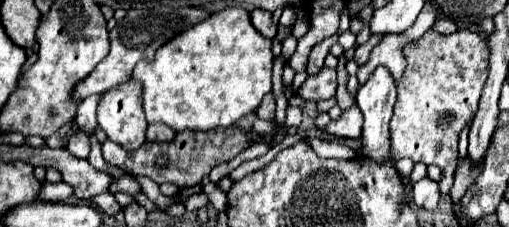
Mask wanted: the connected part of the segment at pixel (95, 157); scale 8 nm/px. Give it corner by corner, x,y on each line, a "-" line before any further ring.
89,133
89,140
91,140
91,152
89,152
87,160
91,162
91,166
95,166
97,170
109,170
109,172
111,172
111,174
115,174
117,178
119,178
119,176
127,176
127,174
123,174
123,172
115,170
113,166
107,166
107,162
103,162
103,156
101,156
101,150
99,150
99,144
95,144
94,133

